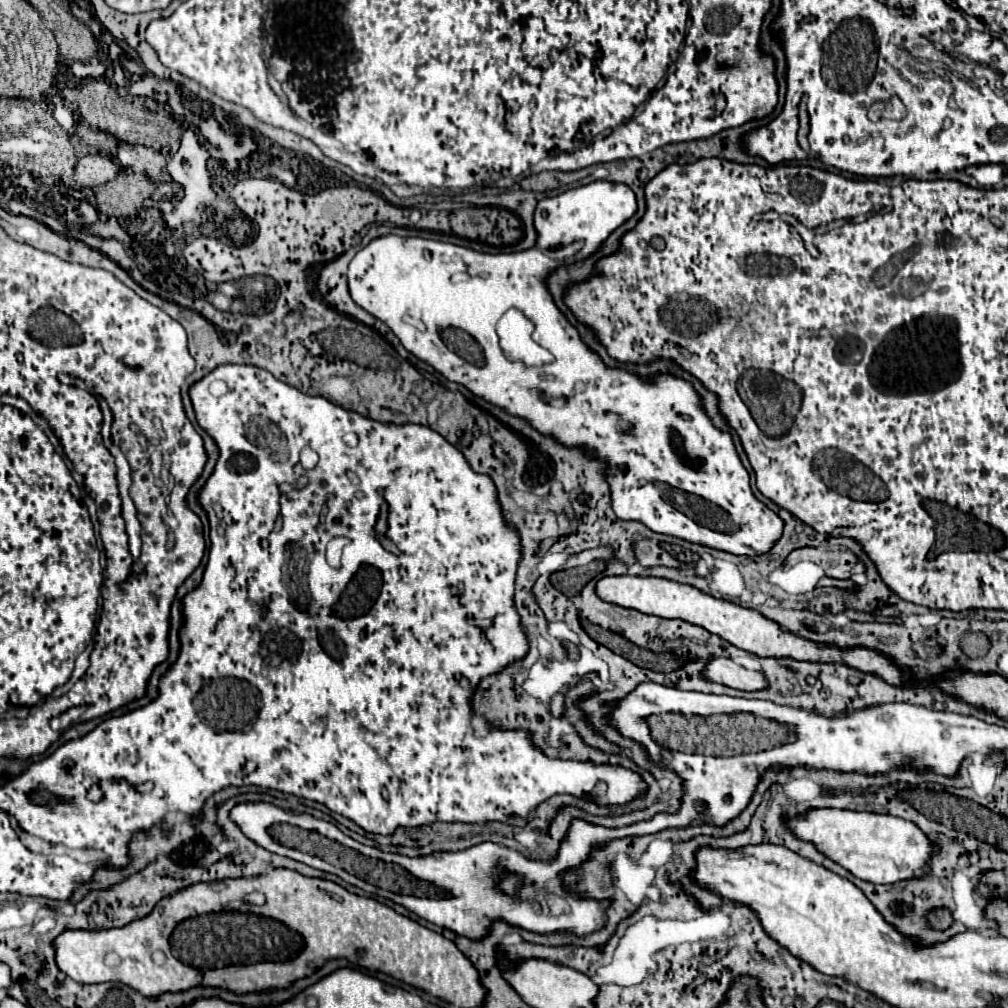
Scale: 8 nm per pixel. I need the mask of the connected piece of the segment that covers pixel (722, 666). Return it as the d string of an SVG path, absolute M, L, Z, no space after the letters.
M713 658L707 664L705 678L713 680L713 682L721 682L721 684L737 688L737 690L761 690L767 686L761 672L751 672L743 666L737 666L729 658Z

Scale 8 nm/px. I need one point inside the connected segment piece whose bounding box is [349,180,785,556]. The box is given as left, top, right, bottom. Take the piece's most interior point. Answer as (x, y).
(417, 287)

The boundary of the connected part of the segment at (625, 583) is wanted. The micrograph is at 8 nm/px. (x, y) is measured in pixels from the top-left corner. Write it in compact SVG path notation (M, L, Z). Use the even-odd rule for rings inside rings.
M605 576L597 580L597 594L605 602L619 604L623 608L635 608L645 614L655 614L663 618L681 618L691 624L703 626L705 630L719 634L727 642L731 642L737 648L743 648L747 652L753 652L757 656L773 656L773 658L799 658L799 660L811 660L811 662L845 662L851 668L879 674L885 682L891 682L893 686L901 686L907 682L907 674L903 674L901 668L897 668L889 658L883 658L883 654L869 650L869 648L849 648L839 650L835 646L819 646L815 642L807 642L805 638L799 638L795 634L787 634L785 630L779 630L775 622L763 618L757 610L743 608L739 604L713 598L693 586L679 584L665 578L653 578L653 576Z

